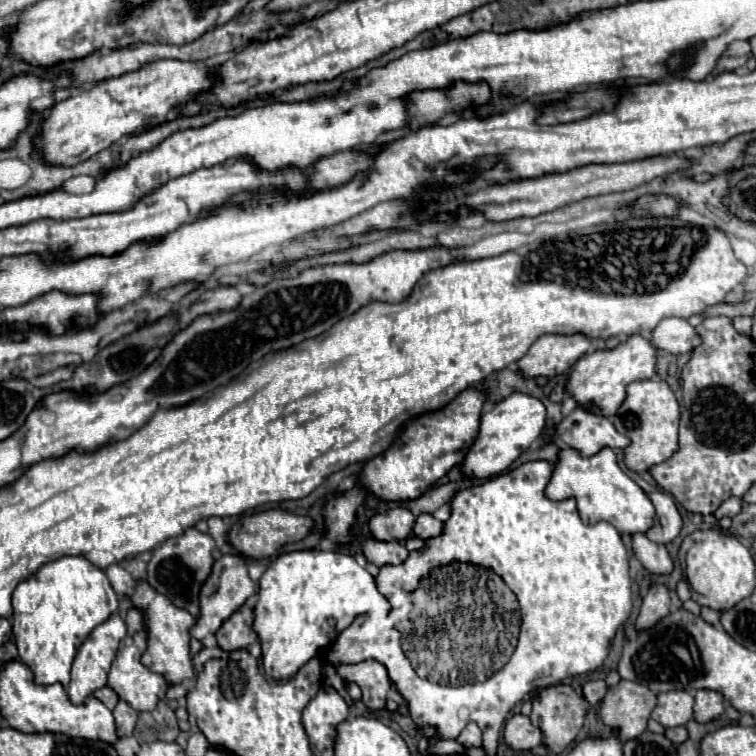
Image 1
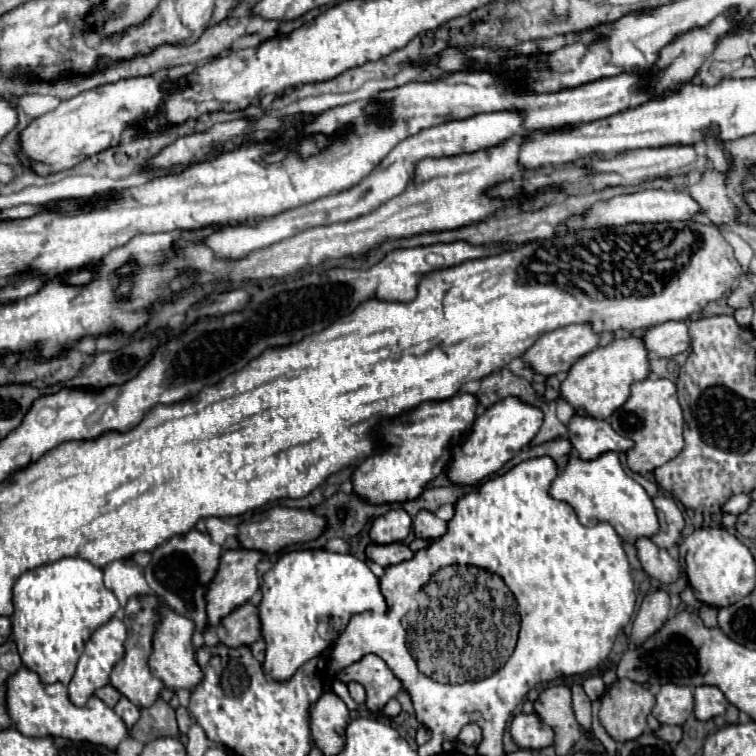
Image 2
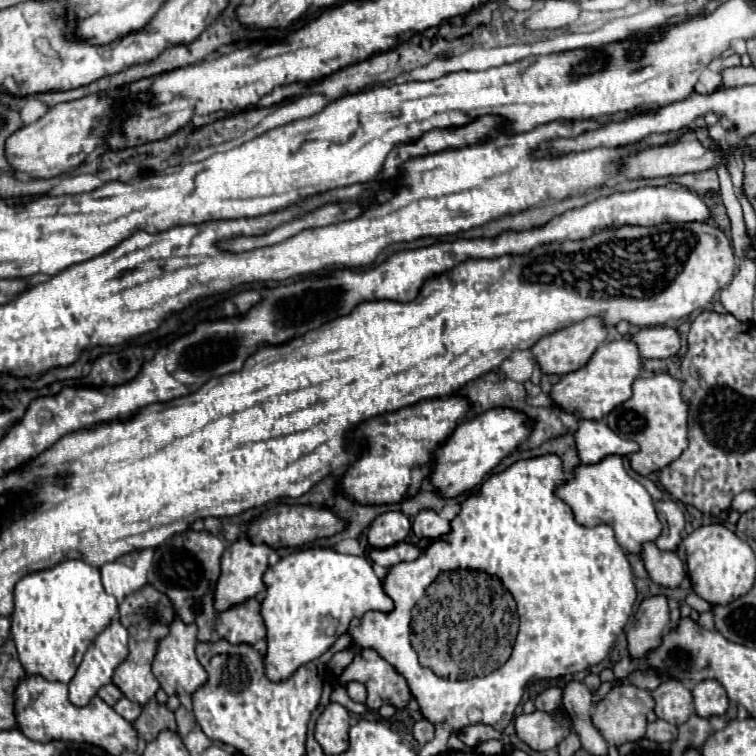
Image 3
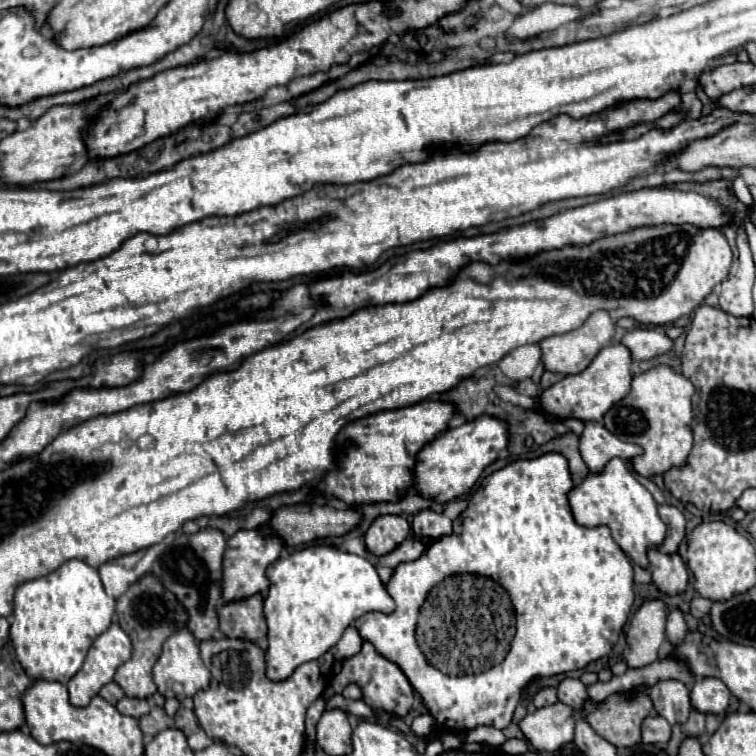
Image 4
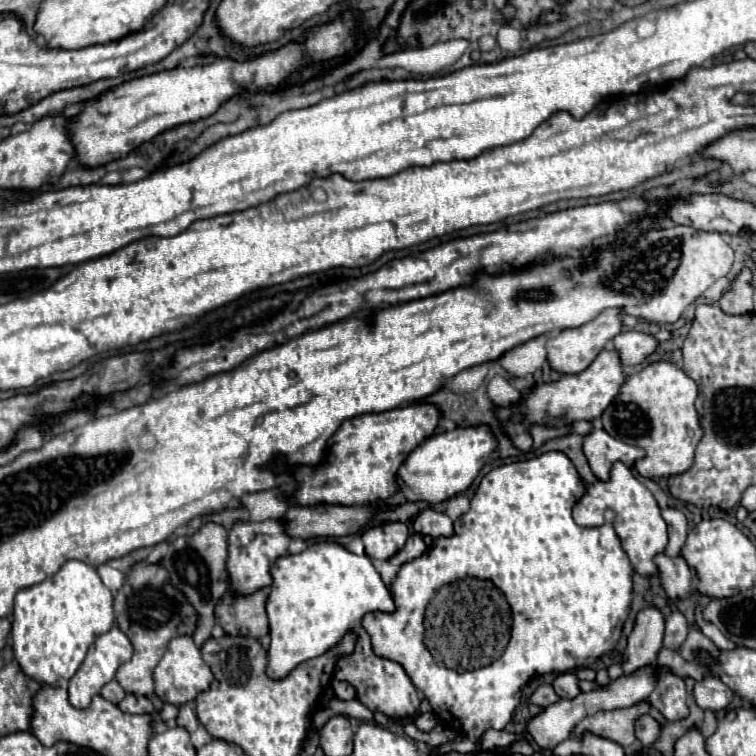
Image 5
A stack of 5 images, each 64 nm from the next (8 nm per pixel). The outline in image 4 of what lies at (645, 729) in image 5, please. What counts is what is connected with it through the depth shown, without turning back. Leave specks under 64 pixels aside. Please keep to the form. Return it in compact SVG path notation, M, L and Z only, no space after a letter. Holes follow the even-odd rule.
M646 718L642 724L642 742L646 744L666 744L672 736L672 726L662 718Z

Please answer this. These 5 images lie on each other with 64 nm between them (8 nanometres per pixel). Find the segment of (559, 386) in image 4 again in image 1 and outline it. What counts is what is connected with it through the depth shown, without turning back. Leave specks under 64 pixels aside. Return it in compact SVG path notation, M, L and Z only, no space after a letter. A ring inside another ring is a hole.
M630 336L626 342L618 344L614 350L596 350L594 354L582 356L570 372L566 388L576 398L578 404L596 408L602 416L614 416L626 398L626 386L634 380L646 380L656 374L656 354L658 348L644 336Z

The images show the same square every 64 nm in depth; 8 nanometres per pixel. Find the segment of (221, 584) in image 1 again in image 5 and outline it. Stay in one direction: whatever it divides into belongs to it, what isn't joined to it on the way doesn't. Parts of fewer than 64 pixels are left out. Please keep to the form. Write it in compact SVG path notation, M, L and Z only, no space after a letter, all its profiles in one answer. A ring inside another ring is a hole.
M280 520L264 522L238 522L228 532L228 574L230 574L230 592L256 592L272 584L270 564L284 556L292 538L284 532Z

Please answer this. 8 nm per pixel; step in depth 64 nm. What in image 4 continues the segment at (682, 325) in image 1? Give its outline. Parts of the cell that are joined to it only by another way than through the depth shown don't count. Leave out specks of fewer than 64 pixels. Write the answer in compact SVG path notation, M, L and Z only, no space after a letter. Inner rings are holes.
M634 328L626 332L626 336L622 338L622 344L632 352L632 358L636 362L650 360L674 348L674 340L670 336L652 328Z

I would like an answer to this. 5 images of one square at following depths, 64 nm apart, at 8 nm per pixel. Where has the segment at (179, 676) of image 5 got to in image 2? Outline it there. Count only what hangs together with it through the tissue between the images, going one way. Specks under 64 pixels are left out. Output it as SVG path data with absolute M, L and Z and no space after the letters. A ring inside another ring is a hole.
M160 602L160 608L164 608L164 620L160 620L160 624L156 626L156 636L152 638L152 656L148 658L148 666L152 668L152 674L164 682L166 688L192 690L202 680L202 670L194 660L194 646L192 646L194 624L192 620L188 620L188 616L172 612L172 608L168 608L164 602Z

